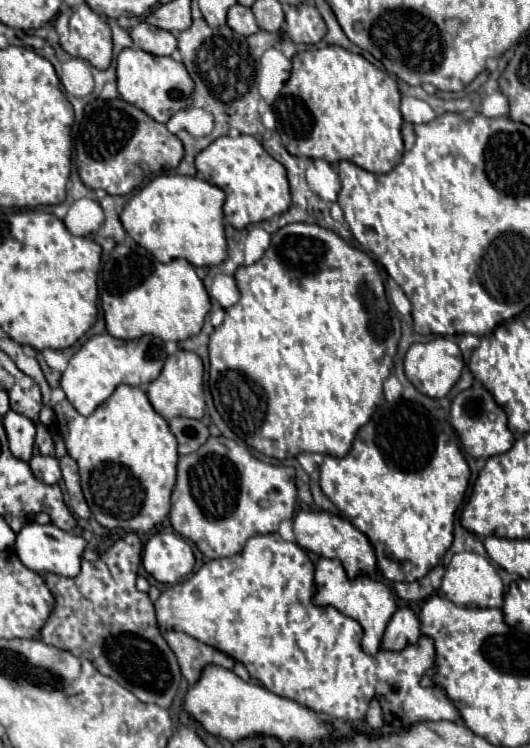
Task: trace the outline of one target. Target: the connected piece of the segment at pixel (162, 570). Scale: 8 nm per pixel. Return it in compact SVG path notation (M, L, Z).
M154 534L142 554L142 564L162 584L176 584L194 568L190 544L178 534Z

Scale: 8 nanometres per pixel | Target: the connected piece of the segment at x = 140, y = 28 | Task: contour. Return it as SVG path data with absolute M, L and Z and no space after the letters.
M148 22L136 24L130 30L130 36L132 36L136 48L146 50L146 52L156 54L156 56L170 56L178 46L178 40L168 30L156 28Z

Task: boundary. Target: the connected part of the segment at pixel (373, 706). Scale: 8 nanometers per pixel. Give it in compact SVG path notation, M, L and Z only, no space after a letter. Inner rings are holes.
M376 700L370 702L370 710L368 710L368 716L366 716L366 722L372 730L380 730L382 728L382 712L380 712L380 706Z

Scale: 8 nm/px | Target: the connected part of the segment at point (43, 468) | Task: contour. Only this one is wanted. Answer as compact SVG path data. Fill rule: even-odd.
M34 454L30 458L30 468L36 474L36 478L40 478L42 482L48 484L56 484L60 482L62 474L60 474L60 462L56 456L42 456L42 454Z

